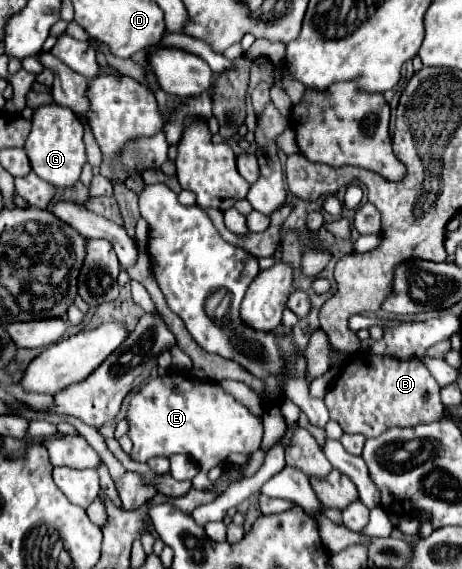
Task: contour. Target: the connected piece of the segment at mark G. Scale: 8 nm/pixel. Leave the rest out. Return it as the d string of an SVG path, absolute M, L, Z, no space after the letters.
M42 104L34 108L32 114L32 130L26 140L26 154L30 158L32 170L46 182L50 182L56 188L66 188L74 186L80 178L82 166L86 162L86 152L84 152L84 126L80 118L64 106L58 104Z

